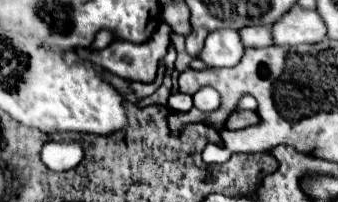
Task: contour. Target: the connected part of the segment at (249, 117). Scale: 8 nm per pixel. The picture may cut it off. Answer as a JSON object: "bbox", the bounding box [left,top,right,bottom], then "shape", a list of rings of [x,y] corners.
{"bbox":[227,111,259,129],"shape":[[[235,111],[229,115],[227,119],[227,129],[243,129],[243,127],[249,127],[249,125],[255,125],[259,121],[257,113],[255,111]]]}

